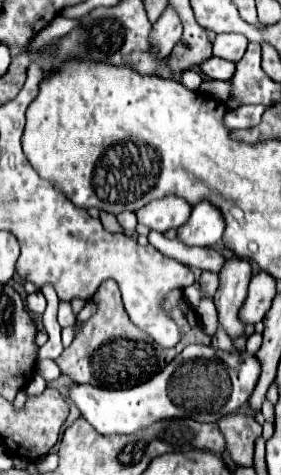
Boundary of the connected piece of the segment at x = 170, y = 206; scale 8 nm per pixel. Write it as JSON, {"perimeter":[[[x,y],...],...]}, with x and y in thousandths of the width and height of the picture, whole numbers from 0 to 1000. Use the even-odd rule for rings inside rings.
{"perimeter":[[[580,415],[566,423],[523,427],[488,444],[488,461],[502,474],[587,491],[594,482],[644,478],[680,453],[680,432],[665,432],[644,415]]]}

